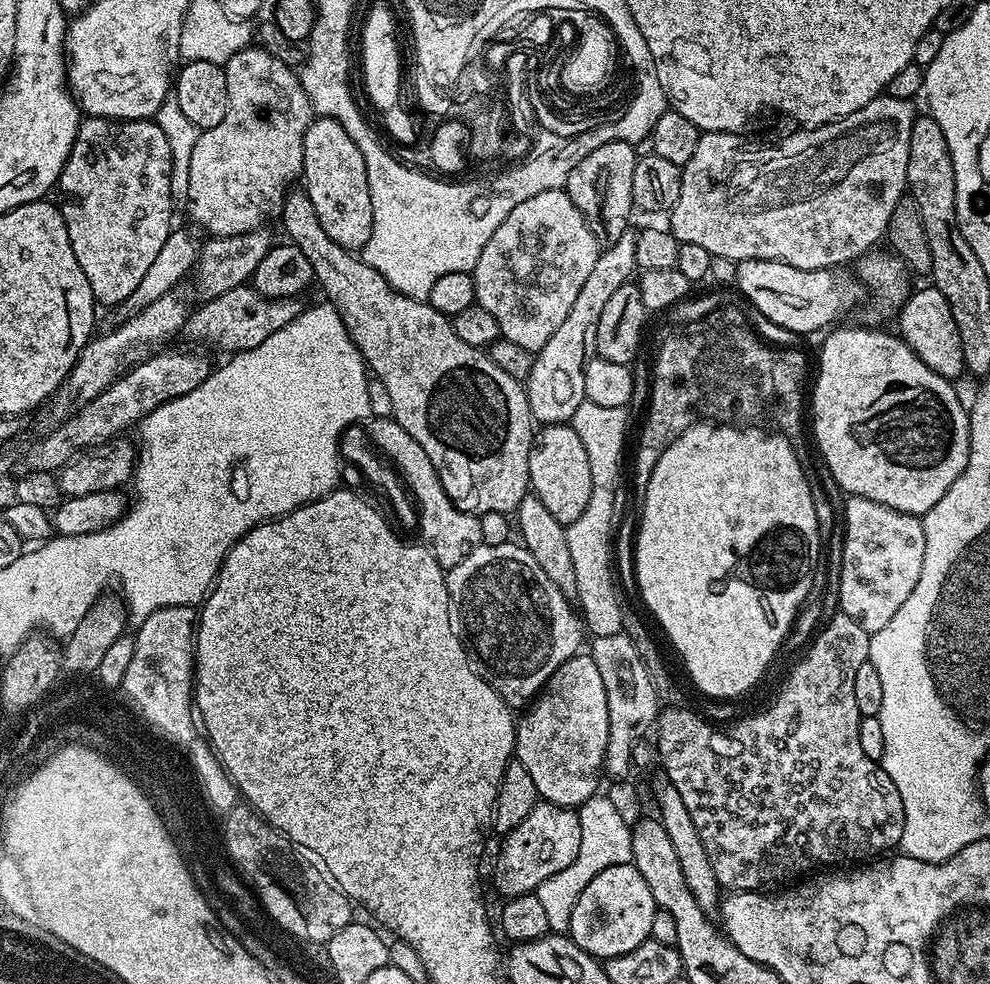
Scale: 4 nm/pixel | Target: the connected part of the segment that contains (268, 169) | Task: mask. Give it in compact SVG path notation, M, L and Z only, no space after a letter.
M249 46L230 57L222 67L228 91L226 118L222 118L218 126L203 129L198 142L194 142L186 193L188 212L193 222L205 228L209 232L207 235L212 238L252 232L255 228L267 225L267 220L279 213L284 207L286 193L295 185L292 183L301 179L304 139L314 119L312 103L304 93L301 77L292 66L280 60L275 51Z

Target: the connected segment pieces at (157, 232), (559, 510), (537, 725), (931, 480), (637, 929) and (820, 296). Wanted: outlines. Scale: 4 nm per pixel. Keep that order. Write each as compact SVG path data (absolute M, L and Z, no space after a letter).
M104 116L87 117L81 123L74 146L70 150L67 162L64 163L58 191L63 200L63 203L59 205L59 210L64 216L66 230L70 234L70 246L74 250L74 258L78 258L78 266L82 266L82 274L86 274L86 282L90 282L90 290L94 294L97 305L113 304L113 306L119 306L123 304L126 298L130 298L130 294L134 294L138 282L142 282L142 278L146 278L146 270L150 270L155 256L162 251L162 246L166 246L166 238L174 231L174 223L172 224L172 203L174 203L172 155L166 134L162 134L162 130L152 118L146 120L107 120Z
M571 423L546 424L533 435L528 482L542 506L546 506L546 510L550 510L560 524L566 526L574 522L574 518L586 510L592 489L590 458L586 458L586 446L582 446L582 438L578 438Z
M591 654L570 657L516 720L515 759L526 766L541 801L579 809L597 795L607 750L607 698Z
M836 326L827 333L828 337L824 340L824 345L820 348L820 369L816 372L816 385L811 385L810 388L810 412L812 408L812 428L810 424L810 432L816 435L816 448L820 451L820 456L824 459L824 464L828 467L828 472L832 475L832 480L838 487L844 491L844 494L848 496L861 496L866 498L870 502L878 502L882 506L890 506L890 510L898 510L899 512L905 512L911 516L919 516L921 518L926 515L929 510L934 507L938 502L942 502L942 494L946 494L946 490L950 490L950 486L954 486L954 482L962 474L962 470L966 466L968 461L968 451L970 450L970 430L968 429L968 414L969 409L966 404L960 401L960 396L956 393L957 385L951 380L942 378L942 374L934 374L934 370L930 370L930 366L926 366L926 362L922 362L922 358L918 358L918 354L914 354L914 350L910 350L910 346L901 340L899 335L893 334L892 336L888 332L875 332L872 328L840 328L844 326Z
M633 863L610 866L578 894L567 931L575 944L591 956L622 955L651 937L656 909L654 894Z
M742 260L737 263L736 270L735 290L740 291L770 323L777 324L788 332L827 329L843 321L840 319L847 314L850 306L856 308L860 304L856 299L857 281L851 275L836 276L840 274L827 268L798 270L798 266L786 266L786 262Z

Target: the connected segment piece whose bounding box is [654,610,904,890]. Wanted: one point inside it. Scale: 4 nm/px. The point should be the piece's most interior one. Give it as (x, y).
(789, 788)

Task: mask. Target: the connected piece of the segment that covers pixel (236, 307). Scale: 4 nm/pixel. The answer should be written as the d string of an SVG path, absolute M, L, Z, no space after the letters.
M241 286L234 290L226 290L226 294L218 294L212 300L204 300L201 308L189 315L182 329L182 336L193 340L193 345L208 346L204 344L217 344L224 354L235 354L254 350L254 346L262 346L274 330L282 330L298 314L302 314L306 307L303 299L287 296L281 300L271 300L258 294L251 286Z

